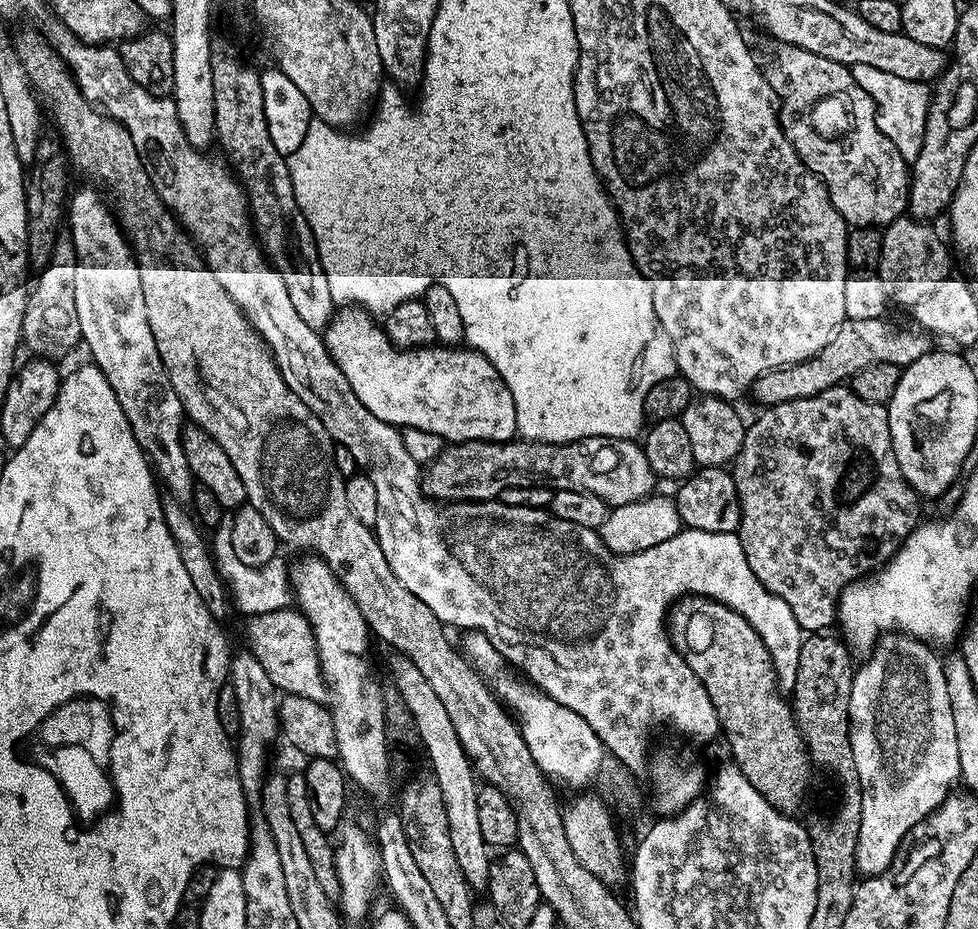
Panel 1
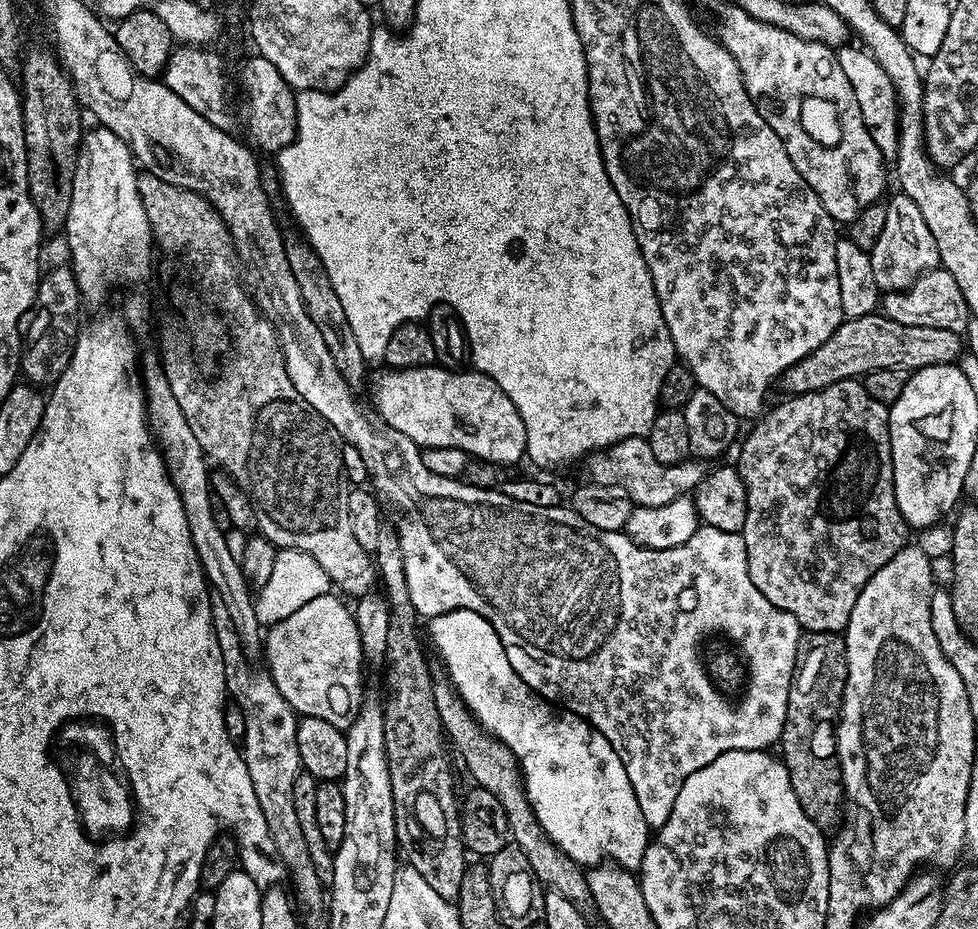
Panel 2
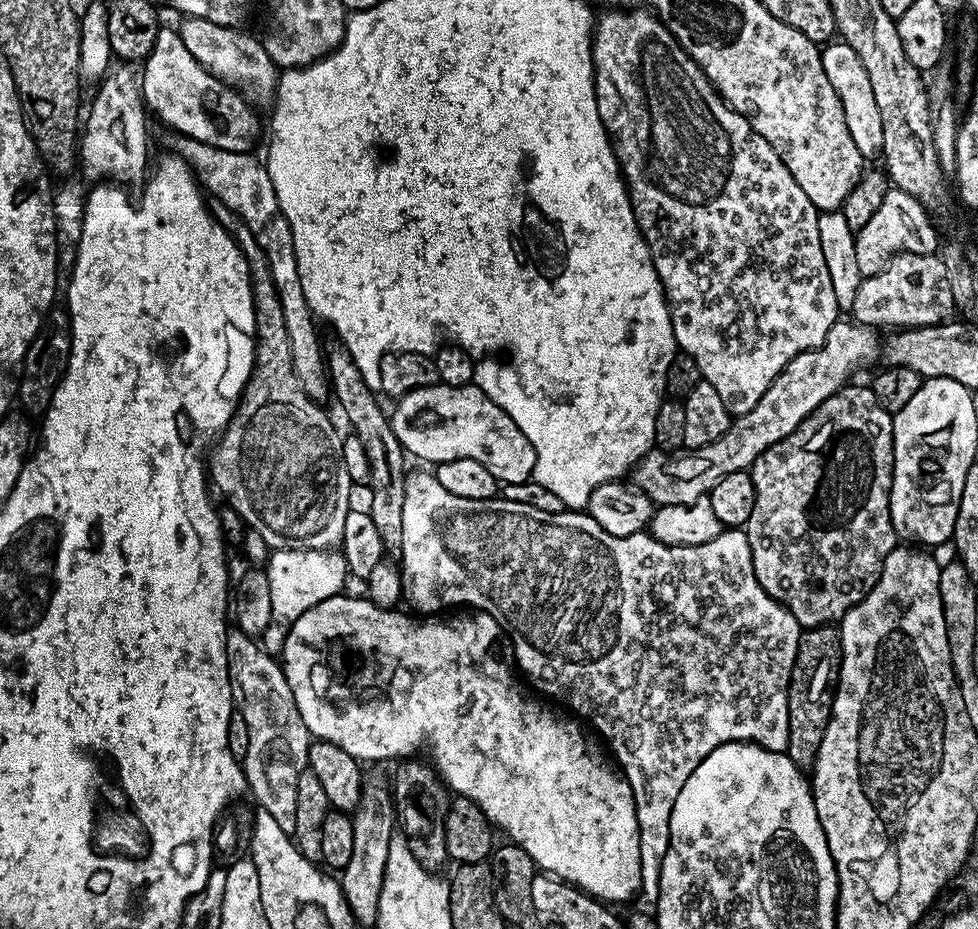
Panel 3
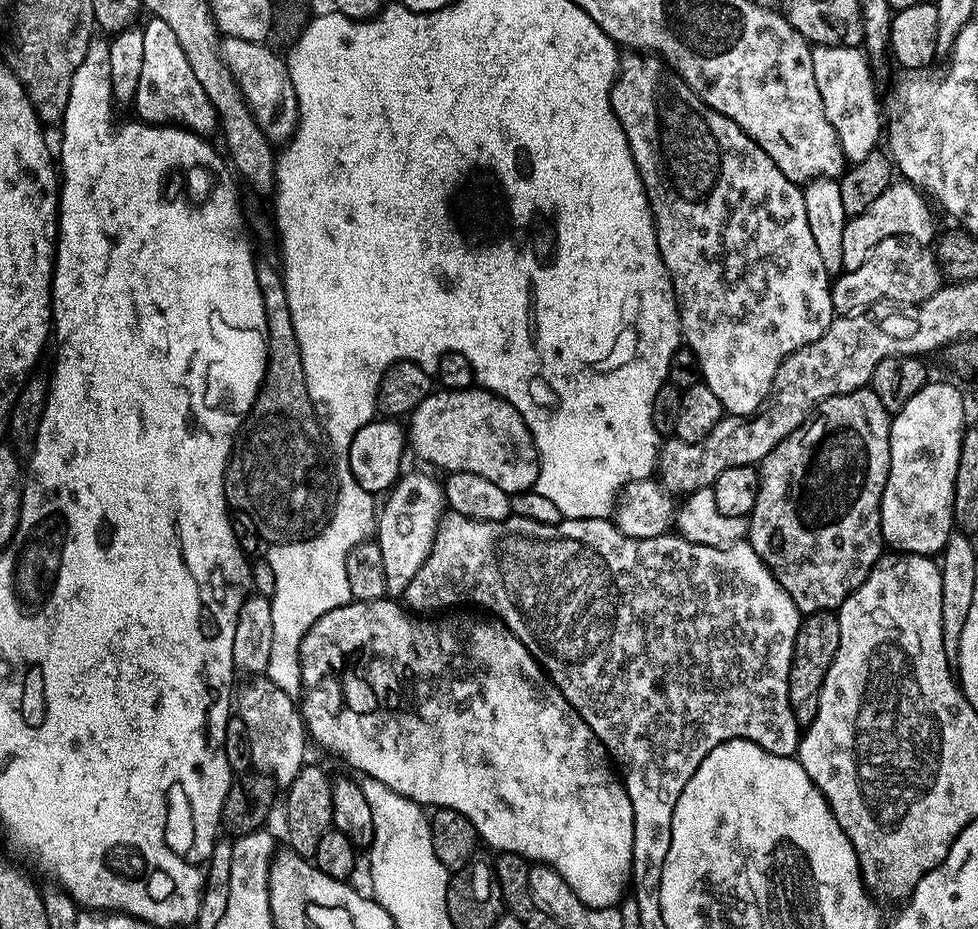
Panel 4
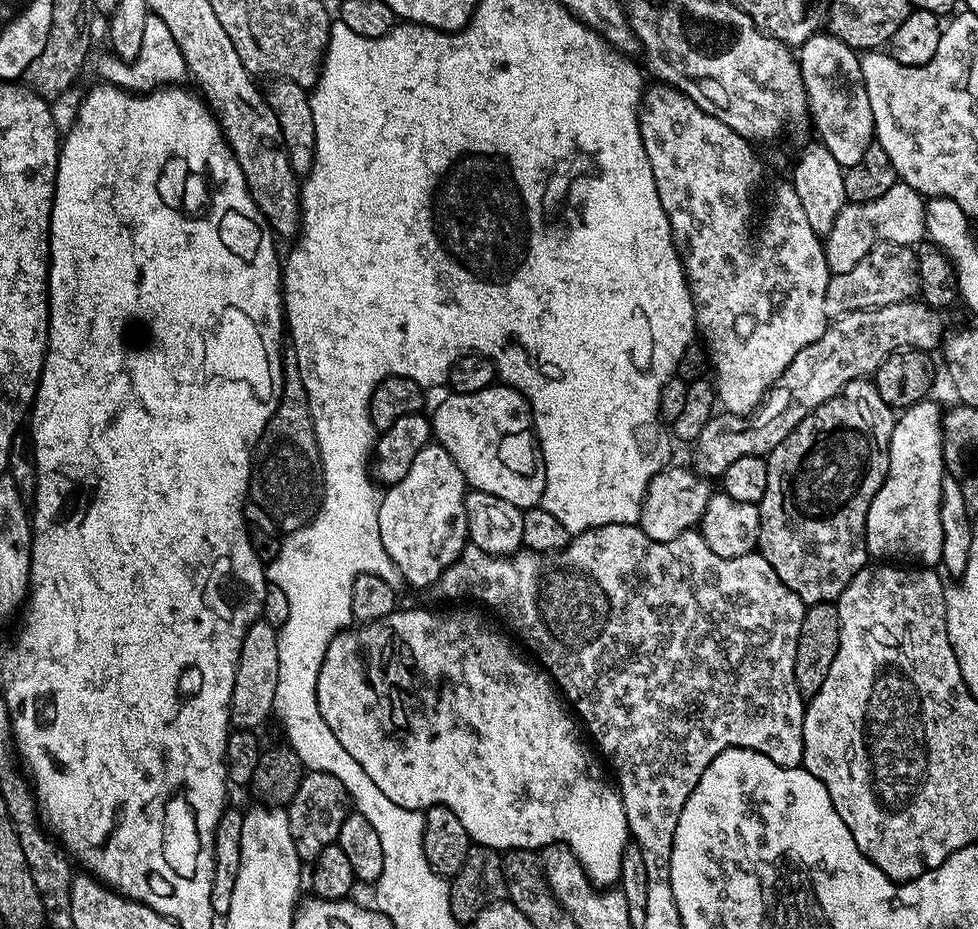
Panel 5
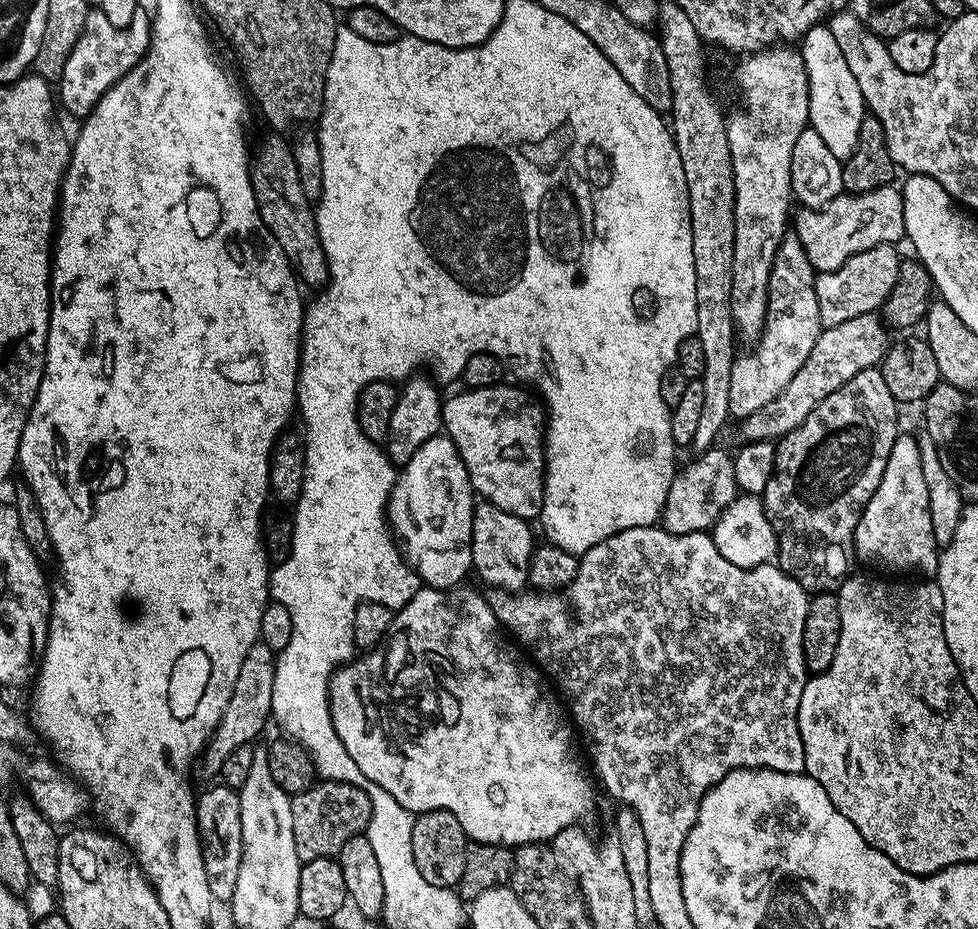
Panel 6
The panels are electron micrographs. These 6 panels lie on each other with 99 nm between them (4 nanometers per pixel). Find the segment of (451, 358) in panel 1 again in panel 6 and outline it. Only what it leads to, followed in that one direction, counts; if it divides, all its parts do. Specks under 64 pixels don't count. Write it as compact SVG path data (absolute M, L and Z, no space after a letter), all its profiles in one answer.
M505 382L489 388L460 390L457 396L443 401L443 431L458 446L473 489L479 495L481 492L487 503L532 522L539 517L544 505L546 409L527 387L524 388L515 388L511 382Z

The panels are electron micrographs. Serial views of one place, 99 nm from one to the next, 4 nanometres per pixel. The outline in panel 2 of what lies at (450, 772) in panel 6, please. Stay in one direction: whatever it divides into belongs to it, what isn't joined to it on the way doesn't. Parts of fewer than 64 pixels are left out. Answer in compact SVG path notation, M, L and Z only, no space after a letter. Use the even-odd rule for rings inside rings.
M335 595L313 598L306 606L294 610L290 618L271 625L266 632L266 648L276 659L274 672L289 706L300 716L322 718L322 722L346 730L364 702L366 661L353 609ZM459 608L431 617L427 624L427 639L428 636L432 639L448 671L447 679L451 687L472 713L473 720L483 731L506 745L520 763L528 804L534 810L545 836L578 865L600 866L608 861L621 868L640 869L648 849L650 829L646 818L642 818L638 798L634 798L634 786L626 774L626 766L622 766L622 758L618 758L614 746L610 746L604 735L597 728L591 727L588 721L570 711L557 710L533 688L528 688L526 682L518 678L514 666L510 666L510 658L506 658L506 650L494 626L490 626L482 614Z

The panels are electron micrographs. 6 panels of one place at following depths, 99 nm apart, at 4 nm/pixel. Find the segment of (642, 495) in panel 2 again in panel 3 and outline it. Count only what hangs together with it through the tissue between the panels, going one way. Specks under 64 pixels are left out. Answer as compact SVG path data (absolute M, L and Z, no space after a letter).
M851 318L845 320L836 321L822 346L795 356L782 374L774 378L770 390L758 398L758 406L735 417L722 438L710 442L710 446L690 448L679 454L669 454L662 448L653 447L632 469L631 483L642 489L653 505L689 504L708 495L718 482L722 482L722 478L726 478L726 474L751 469L752 463L767 448L789 436L818 405L845 387L859 368L881 359L882 336L876 333L879 331L871 324L858 324Z

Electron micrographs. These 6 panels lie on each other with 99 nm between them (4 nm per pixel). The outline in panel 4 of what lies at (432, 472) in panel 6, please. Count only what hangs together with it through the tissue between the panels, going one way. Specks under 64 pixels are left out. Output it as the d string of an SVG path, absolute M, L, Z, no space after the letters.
M405 471L387 493L388 501L378 512L375 543L382 550L382 570L386 572L387 595L399 597L403 588L410 586L414 574L422 570L432 549L436 531L446 512L446 501L441 481L424 472Z

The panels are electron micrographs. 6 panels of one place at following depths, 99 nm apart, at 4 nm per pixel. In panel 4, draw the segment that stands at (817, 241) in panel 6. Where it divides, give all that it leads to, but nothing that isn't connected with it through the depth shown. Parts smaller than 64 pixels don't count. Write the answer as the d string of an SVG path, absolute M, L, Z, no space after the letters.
M900 180L890 185L881 196L858 216L849 217L842 230L842 262L845 271L856 270L868 257L868 252L880 241L892 236L916 240L929 245L936 236L932 214L925 195L907 181Z

